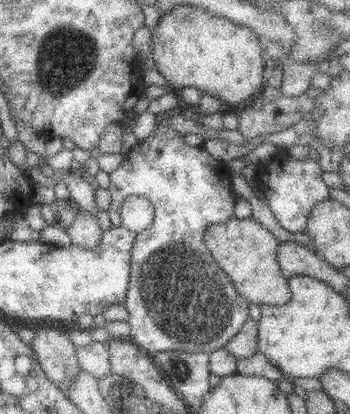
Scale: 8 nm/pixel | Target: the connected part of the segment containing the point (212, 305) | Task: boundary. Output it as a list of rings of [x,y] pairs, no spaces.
[[[163,119],[157,122],[157,128],[153,134],[148,137],[144,142],[140,142],[135,149],[128,155],[128,157],[123,161],[121,166],[111,173],[111,186],[110,191],[112,194],[112,205],[109,209],[111,215],[111,221],[116,227],[124,225],[124,219],[122,218],[122,209],[125,200],[132,195],[144,195],[148,197],[157,208],[157,217],[153,227],[139,234],[137,238],[134,252],[133,252],[133,283],[131,283],[131,291],[129,291],[128,299],[126,302],[126,307],[130,312],[130,326],[132,327],[131,338],[138,347],[143,350],[148,350],[153,355],[157,355],[160,352],[167,351],[183,351],[190,353],[209,353],[213,354],[215,351],[227,348],[233,339],[237,338],[247,322],[251,321],[251,303],[244,297],[239,289],[236,287],[235,283],[231,280],[227,271],[223,269],[223,266],[218,261],[218,258],[214,256],[211,251],[210,245],[207,241],[206,235],[207,230],[210,225],[222,224],[226,221],[233,219],[237,215],[237,207],[240,197],[233,190],[233,179],[232,176],[236,172],[232,164],[229,164],[223,158],[218,158],[215,154],[206,151],[204,146],[193,146],[189,145],[185,141],[185,135],[181,135],[173,129],[171,125],[171,119]]]

